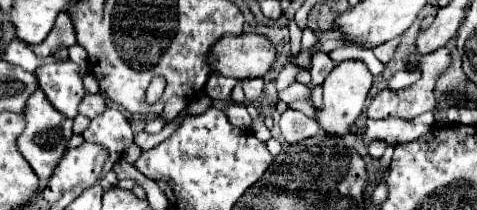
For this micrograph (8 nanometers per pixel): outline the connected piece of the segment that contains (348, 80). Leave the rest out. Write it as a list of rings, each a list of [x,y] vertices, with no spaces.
[[[342,61],[340,65],[336,65],[322,85],[322,89],[324,89],[322,107],[316,107],[318,125],[328,135],[342,137],[342,135],[350,133],[350,127],[354,125],[354,121],[358,119],[358,115],[364,109],[364,101],[366,101],[370,87],[372,87],[372,73],[368,71],[368,67],[362,61]]]

